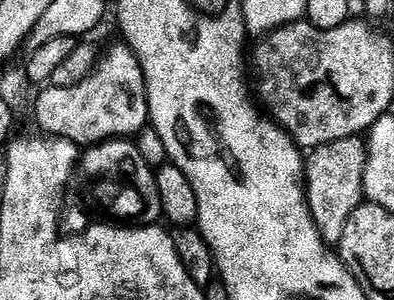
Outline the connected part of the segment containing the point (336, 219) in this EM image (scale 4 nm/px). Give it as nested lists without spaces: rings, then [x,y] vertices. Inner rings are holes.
[[[361,136],[321,145],[309,154],[304,165],[306,201],[310,204],[310,214],[314,216],[314,222],[323,237],[330,239],[338,235],[346,217],[352,215],[354,209],[363,203],[362,179],[365,170],[366,146]]]

